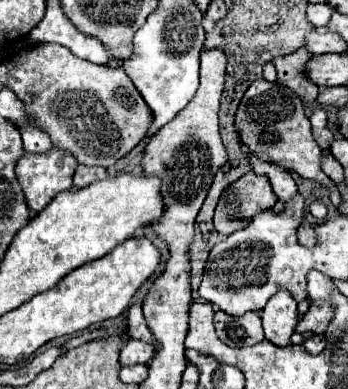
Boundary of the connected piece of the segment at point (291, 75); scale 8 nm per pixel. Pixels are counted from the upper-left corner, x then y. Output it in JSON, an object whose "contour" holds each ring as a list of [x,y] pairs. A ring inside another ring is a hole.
{"contour":[[[300,49],[294,55],[286,55],[284,59],[274,59],[274,67],[278,71],[276,83],[282,87],[290,87],[304,105],[312,105],[318,95],[318,87],[310,83],[304,75],[304,65],[312,55],[306,49]]]}

